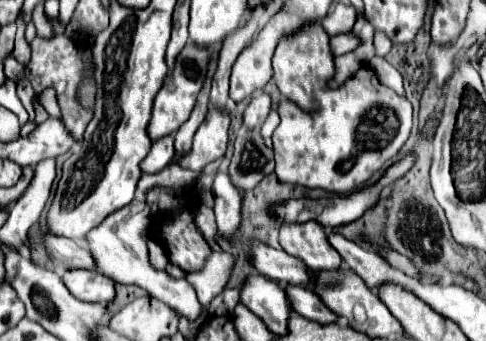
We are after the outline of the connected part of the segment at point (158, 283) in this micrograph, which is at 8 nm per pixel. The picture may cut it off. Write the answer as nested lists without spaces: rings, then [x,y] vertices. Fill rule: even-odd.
[[[132,200],[118,212],[112,212],[98,228],[88,232],[88,246],[96,260],[96,266],[102,274],[112,278],[114,282],[140,286],[148,294],[154,294],[160,302],[176,310],[178,314],[186,316],[188,322],[196,322],[202,316],[204,308],[198,302],[194,288],[184,278],[172,278],[168,272],[156,270],[150,264],[148,246],[146,246],[150,228],[152,228],[152,212],[144,200]]]

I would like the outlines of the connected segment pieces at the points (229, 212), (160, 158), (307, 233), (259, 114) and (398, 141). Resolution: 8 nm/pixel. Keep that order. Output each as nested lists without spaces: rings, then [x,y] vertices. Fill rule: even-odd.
[[[222,170],[216,172],[216,178],[212,182],[212,194],[214,194],[214,212],[216,212],[218,232],[220,236],[232,236],[240,220],[242,194],[230,182],[230,176]]]
[[[170,134],[170,136],[164,136],[164,138],[152,142],[152,148],[150,148],[148,156],[144,158],[144,162],[140,164],[140,168],[142,168],[142,172],[154,174],[154,172],[162,170],[164,166],[168,166],[172,156],[174,156],[174,136]]]
[[[282,224],[280,246],[294,258],[302,260],[312,270],[338,270],[342,258],[326,240],[326,230],[310,224]]]
[[[264,92],[264,94],[260,94],[258,98],[252,98],[252,102],[248,104],[248,108],[246,108],[246,112],[244,112],[244,124],[246,124],[246,128],[256,128],[256,126],[260,126],[260,124],[266,120],[270,108],[272,108],[270,94]]]
[[[362,68],[350,80],[344,82],[338,90],[318,92],[320,108],[314,114],[302,112],[296,104],[282,100],[278,106],[280,124],[272,136],[274,158],[276,158],[276,176],[282,182],[302,184],[306,188],[322,188],[336,194],[348,194],[358,190],[364,182],[372,178],[390,158],[394,158],[406,144],[412,130],[412,104],[398,96],[394,90],[380,84],[374,70]]]

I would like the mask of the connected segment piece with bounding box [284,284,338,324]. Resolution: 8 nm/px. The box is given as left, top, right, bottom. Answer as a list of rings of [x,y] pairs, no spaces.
[[[284,286],[286,290],[286,298],[288,298],[288,304],[290,308],[294,308],[296,314],[308,318],[308,320],[314,320],[314,322],[320,322],[320,324],[330,324],[330,322],[336,322],[338,318],[334,316],[334,312],[330,312],[322,300],[318,300],[318,296],[302,286]]]

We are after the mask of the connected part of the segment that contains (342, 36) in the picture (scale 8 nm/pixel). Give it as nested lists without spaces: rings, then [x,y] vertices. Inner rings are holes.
[[[350,30],[350,32],[340,32],[336,36],[330,36],[330,44],[332,44],[332,54],[342,56],[342,54],[354,52],[362,42],[360,42],[358,34],[354,30]]]

